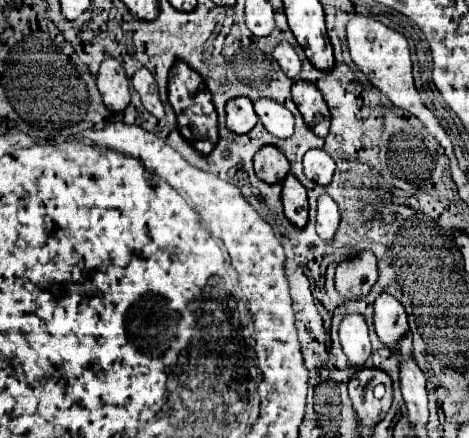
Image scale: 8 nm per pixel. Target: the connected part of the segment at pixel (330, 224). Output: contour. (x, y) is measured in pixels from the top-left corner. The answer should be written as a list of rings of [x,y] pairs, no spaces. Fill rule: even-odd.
[[[325,193],[317,201],[317,235],[323,241],[333,241],[337,227],[339,227],[341,215],[337,203]]]

